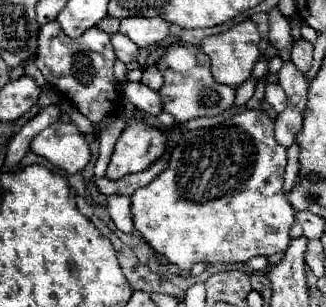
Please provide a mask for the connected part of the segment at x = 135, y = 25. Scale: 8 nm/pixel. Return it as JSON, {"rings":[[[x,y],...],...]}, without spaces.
{"rings":[[[160,16],[154,18],[128,18],[120,20],[120,32],[126,34],[132,42],[136,42],[140,48],[148,48],[154,44],[160,44],[170,34],[170,24],[160,20]]]}

